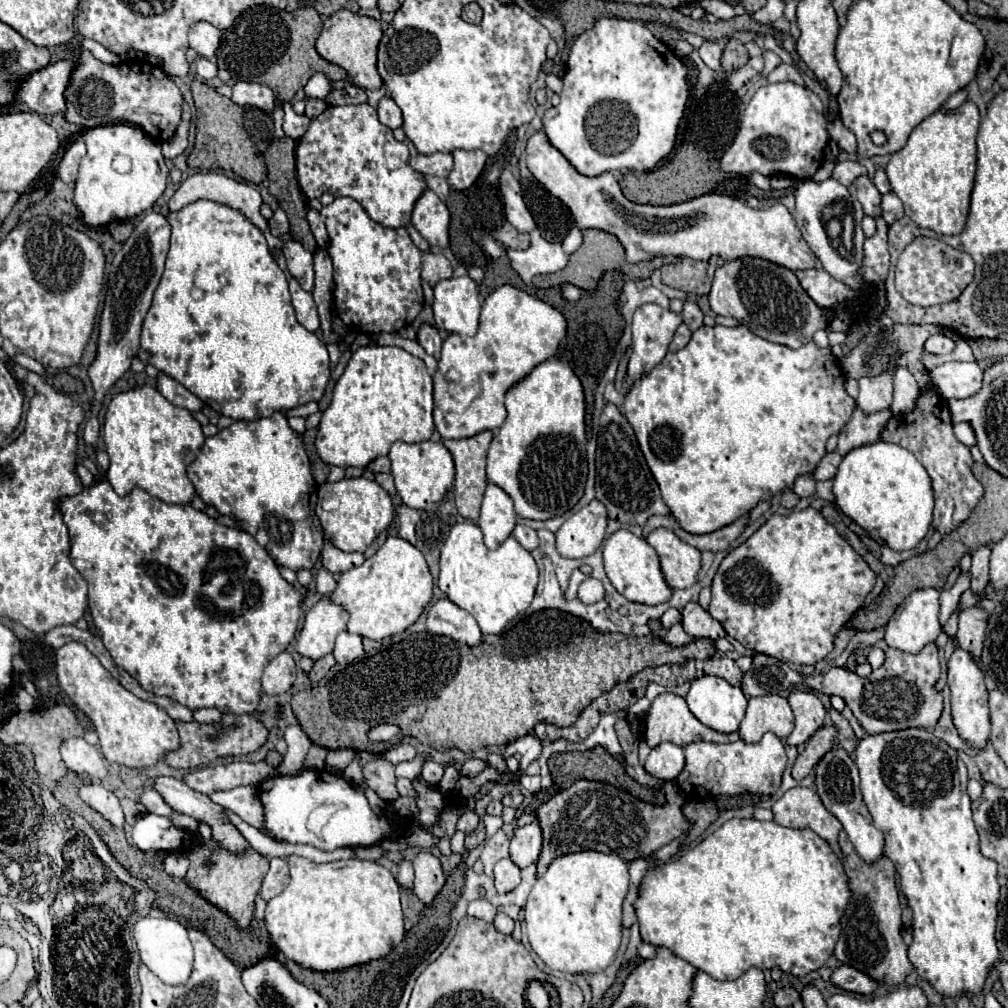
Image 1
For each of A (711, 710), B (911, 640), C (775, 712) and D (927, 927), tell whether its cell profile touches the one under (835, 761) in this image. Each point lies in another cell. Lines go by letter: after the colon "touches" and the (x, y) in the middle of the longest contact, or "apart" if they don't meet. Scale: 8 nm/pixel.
A: apart
B: apart
C: apart
D: touches (867, 806)

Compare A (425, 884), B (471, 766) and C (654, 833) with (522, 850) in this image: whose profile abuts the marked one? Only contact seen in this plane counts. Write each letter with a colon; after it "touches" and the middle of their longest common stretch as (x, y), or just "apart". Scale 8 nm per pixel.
A: apart
B: apart
C: touches (542, 839)

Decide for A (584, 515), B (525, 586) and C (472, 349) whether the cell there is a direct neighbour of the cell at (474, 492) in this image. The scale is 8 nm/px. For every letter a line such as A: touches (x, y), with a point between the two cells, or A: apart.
A: apart
B: touches (469, 520)
C: touches (467, 437)

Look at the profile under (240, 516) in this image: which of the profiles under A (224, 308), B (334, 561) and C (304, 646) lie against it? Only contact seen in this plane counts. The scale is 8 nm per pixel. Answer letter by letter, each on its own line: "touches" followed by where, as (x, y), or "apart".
A: touches (260, 417)
B: touches (321, 550)
C: apart

